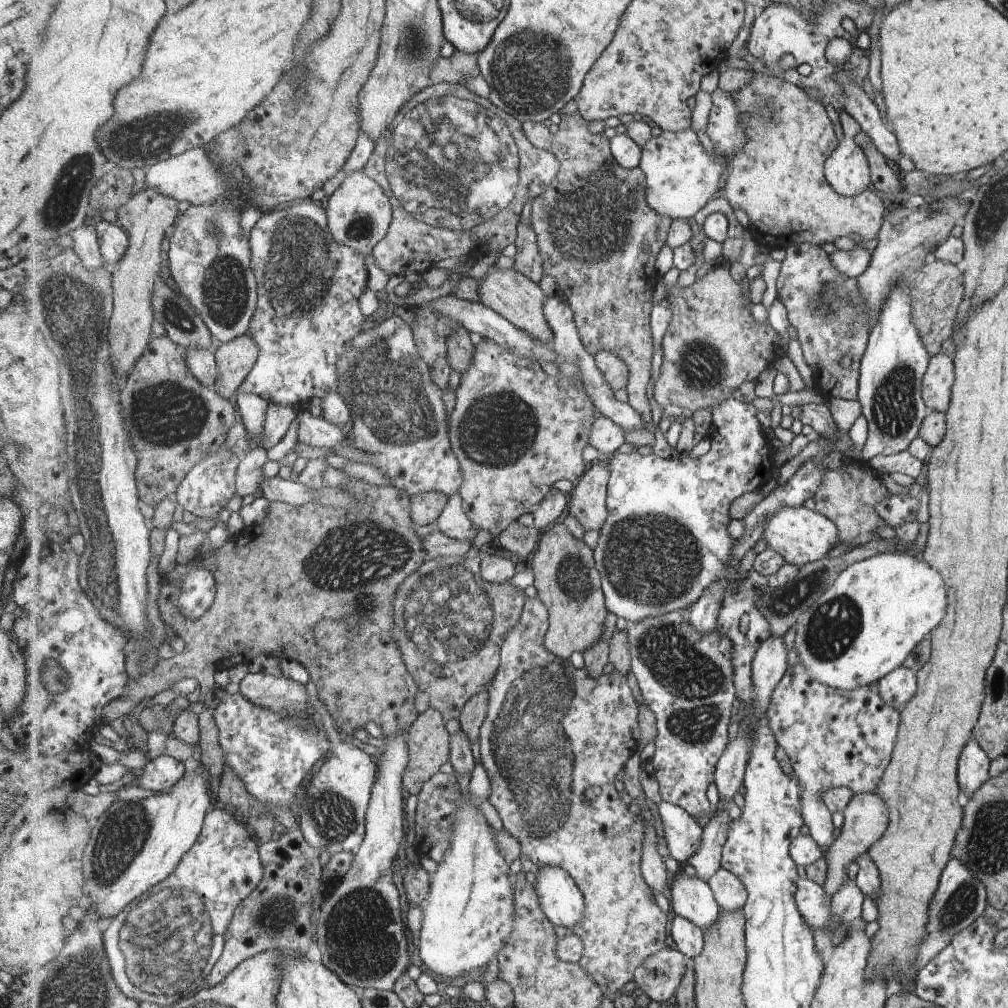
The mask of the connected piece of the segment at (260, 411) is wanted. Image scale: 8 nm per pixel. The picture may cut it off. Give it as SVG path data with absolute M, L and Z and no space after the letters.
M237 392L235 398L238 400L238 411L241 413L242 423L250 434L250 440L257 438L261 432L264 432L270 403L253 393Z

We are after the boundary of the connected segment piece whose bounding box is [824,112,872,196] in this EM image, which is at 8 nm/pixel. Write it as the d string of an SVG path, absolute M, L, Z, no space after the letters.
M847 112L839 113L839 118L845 138L825 163L825 176L838 193L855 196L867 191L872 183L869 160L855 144L855 134L862 130L860 124Z

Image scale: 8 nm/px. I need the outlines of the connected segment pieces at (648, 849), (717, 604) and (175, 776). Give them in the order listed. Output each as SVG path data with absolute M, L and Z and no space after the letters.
M646 822L646 835L644 838L644 853L642 856L642 875L647 884L656 892L661 892L672 900L671 885L669 884L669 870L665 866L665 859L658 849L657 832L653 822Z
M726 581L711 585L697 604L694 604L693 608L689 610L692 625L699 632L710 633L718 630L727 585Z
M159 755L148 760L143 767L142 775L136 777L133 783L153 792L168 791L186 773L183 763L173 756Z

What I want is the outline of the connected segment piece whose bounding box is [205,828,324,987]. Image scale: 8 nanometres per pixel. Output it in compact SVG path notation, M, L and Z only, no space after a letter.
M298 828L272 837L261 844L259 852L265 865L263 880L237 907L226 935L224 954L209 974L205 982L207 986L214 987L222 983L233 970L252 956L269 950L306 952L313 941L317 942L313 910L315 896L323 887L324 866L321 866L319 860L321 850L311 846L302 829Z

